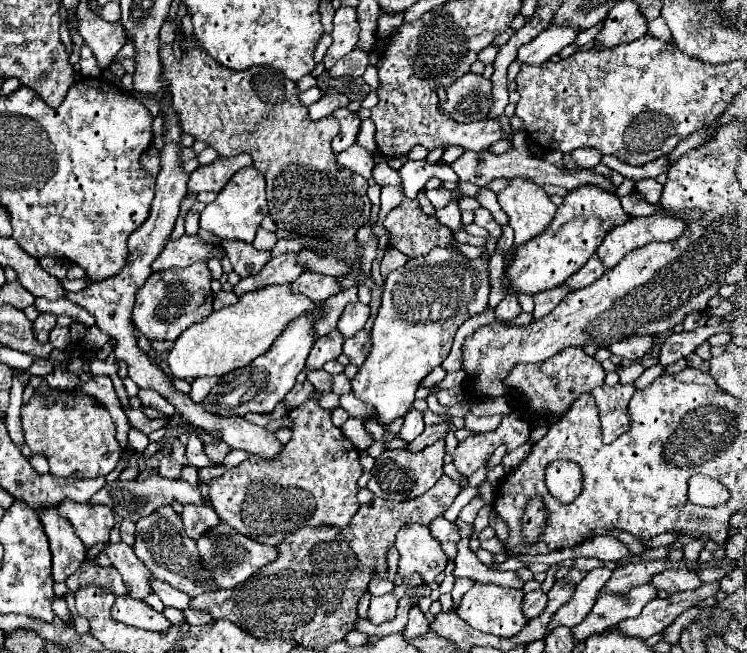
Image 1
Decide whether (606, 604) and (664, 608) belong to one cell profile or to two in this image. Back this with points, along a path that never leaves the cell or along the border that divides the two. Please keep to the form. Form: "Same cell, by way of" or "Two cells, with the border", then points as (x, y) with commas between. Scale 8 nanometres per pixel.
Two cells, with the border (611, 629), (620, 621), (624, 621), (624, 619), (638, 617), (642, 609), (657, 596)

